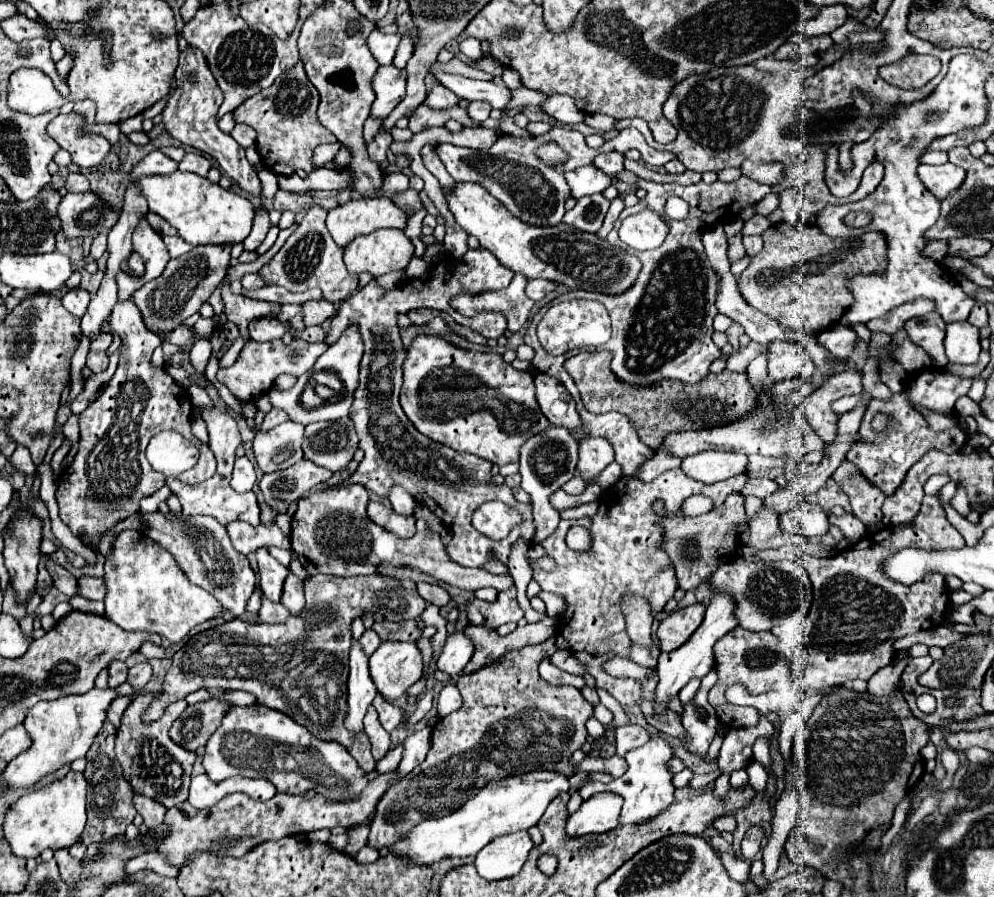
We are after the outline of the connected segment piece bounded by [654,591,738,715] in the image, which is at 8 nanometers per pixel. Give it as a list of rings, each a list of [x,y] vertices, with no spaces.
[[[714,593],[710,599],[710,605],[706,609],[706,617],[702,621],[702,625],[692,633],[692,637],[678,649],[670,651],[670,653],[662,653],[658,659],[658,687],[654,691],[654,713],[662,715],[664,711],[668,711],[668,701],[672,697],[676,697],[680,693],[680,689],[694,677],[704,677],[714,669],[714,645],[718,643],[718,639],[722,639],[728,631],[738,627],[738,619],[736,619],[736,601],[730,593]]]

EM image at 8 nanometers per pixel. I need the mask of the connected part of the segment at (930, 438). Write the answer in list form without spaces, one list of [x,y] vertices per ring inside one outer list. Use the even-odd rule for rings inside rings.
[[[922,369],[918,373],[908,375],[910,379],[906,381],[904,389],[898,393],[892,393],[889,402],[882,399],[874,399],[866,409],[860,424],[860,435],[862,439],[858,441],[858,445],[852,445],[852,449],[848,451],[846,459],[850,463],[854,463],[860,473],[874,485],[878,487],[886,497],[892,497],[896,493],[896,489],[902,485],[908,469],[930,449],[940,449],[942,453],[958,453],[964,445],[966,445],[966,431],[960,429],[958,425],[946,429],[946,431],[932,431],[926,423],[926,417],[922,415],[922,407],[934,413],[944,413],[950,417],[956,417],[954,411],[954,403],[960,395],[966,395],[970,389],[970,381],[968,379],[960,379],[936,369]],[[876,413],[888,413],[892,417],[891,430],[886,435],[874,435],[871,427],[871,421]]]

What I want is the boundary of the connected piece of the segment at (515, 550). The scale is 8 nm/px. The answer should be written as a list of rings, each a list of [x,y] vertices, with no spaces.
[[[516,541],[510,549],[510,557],[508,557],[508,571],[512,573],[514,581],[516,581],[517,589],[517,601],[519,606],[524,611],[524,618],[529,623],[542,620],[546,617],[546,614],[536,613],[532,609],[530,600],[527,597],[526,591],[530,579],[532,579],[532,573],[528,569],[528,549],[530,545],[526,541]]]

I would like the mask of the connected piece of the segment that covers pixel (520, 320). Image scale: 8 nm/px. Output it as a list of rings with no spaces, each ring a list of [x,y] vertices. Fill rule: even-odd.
[[[516,273],[512,283],[504,291],[490,291],[486,295],[460,295],[452,299],[452,307],[456,307],[462,315],[472,317],[478,311],[502,311],[508,317],[508,331],[516,333],[526,323],[532,307],[536,305],[526,295],[528,279],[522,273]]]

